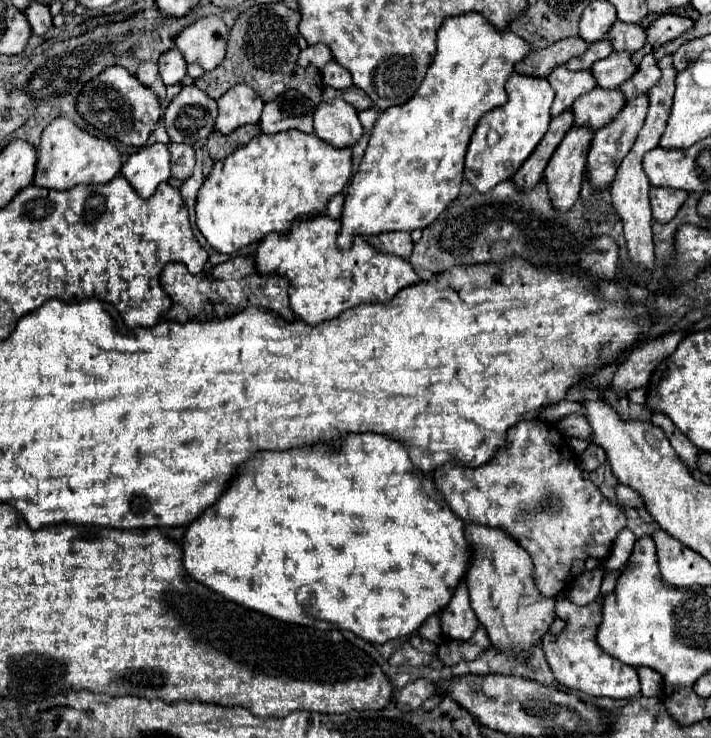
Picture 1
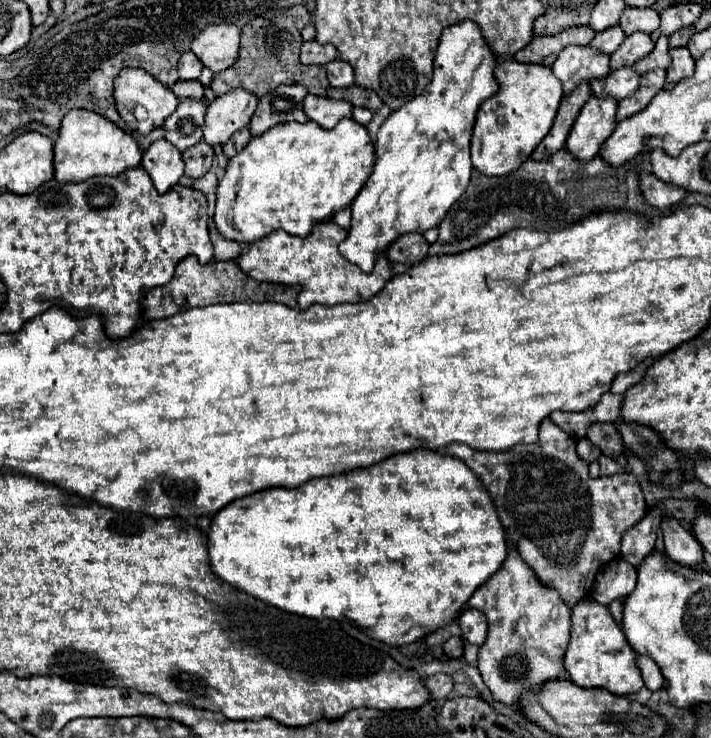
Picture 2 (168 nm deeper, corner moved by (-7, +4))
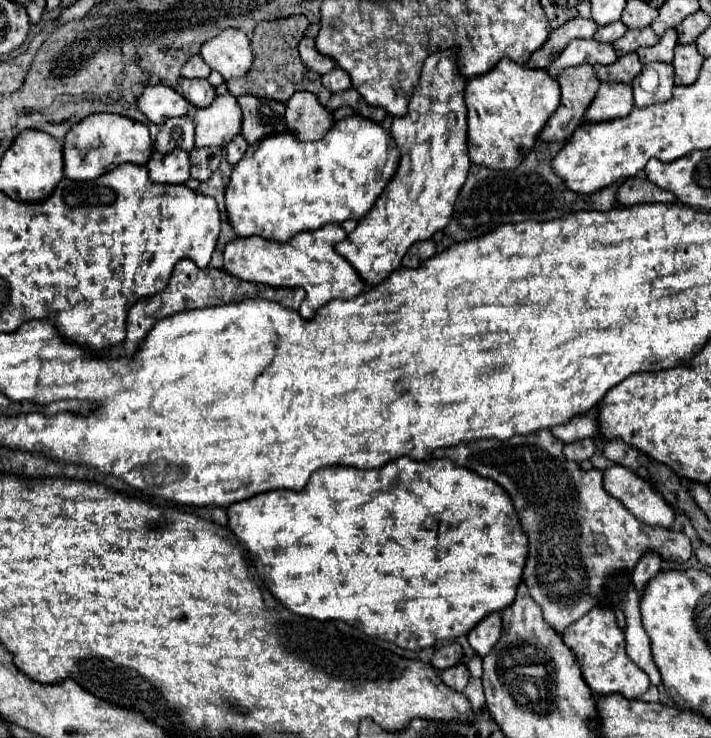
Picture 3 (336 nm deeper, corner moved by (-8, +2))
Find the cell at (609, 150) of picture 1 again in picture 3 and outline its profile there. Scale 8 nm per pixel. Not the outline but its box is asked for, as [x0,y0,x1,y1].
[631,64,673,108]

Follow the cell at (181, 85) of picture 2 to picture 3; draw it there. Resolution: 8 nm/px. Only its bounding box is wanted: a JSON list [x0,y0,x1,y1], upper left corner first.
[179,78,215,108]

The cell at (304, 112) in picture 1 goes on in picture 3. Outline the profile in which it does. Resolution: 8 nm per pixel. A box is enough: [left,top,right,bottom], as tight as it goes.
[237,96,287,142]

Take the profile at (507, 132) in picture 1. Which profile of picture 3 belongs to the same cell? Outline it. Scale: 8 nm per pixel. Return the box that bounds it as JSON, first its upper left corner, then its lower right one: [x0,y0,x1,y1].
[465,58,559,170]

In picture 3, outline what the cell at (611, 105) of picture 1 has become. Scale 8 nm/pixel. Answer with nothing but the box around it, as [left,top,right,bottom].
[595,54,641,84]

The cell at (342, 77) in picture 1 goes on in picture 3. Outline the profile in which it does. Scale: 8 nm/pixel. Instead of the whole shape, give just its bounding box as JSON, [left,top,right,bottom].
[323,68,351,92]

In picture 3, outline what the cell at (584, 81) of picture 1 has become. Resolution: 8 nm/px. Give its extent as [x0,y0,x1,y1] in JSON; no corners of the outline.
[549,40,617,78]

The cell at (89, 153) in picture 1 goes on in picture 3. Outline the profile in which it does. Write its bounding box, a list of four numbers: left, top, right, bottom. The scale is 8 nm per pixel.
[63,114,151,180]

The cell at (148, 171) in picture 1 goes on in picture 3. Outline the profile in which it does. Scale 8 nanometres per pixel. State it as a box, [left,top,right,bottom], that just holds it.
[147,150,189,184]

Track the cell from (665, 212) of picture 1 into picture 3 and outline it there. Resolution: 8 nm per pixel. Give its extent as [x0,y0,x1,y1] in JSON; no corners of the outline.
[617,176,677,206]

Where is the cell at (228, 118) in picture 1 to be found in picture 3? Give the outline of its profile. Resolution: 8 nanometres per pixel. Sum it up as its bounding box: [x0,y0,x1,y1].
[195,96,243,146]

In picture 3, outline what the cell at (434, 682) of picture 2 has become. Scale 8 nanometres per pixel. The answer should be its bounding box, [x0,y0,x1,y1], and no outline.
[441,666,469,692]

